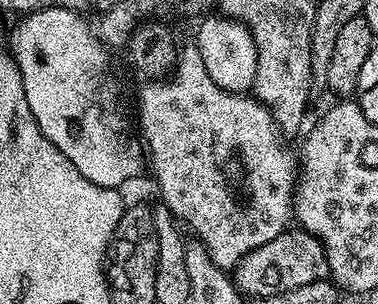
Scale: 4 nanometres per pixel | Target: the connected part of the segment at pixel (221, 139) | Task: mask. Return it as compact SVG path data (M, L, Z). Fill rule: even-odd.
M191 44L178 51L175 65L169 76L162 80L151 80L147 87L139 94L139 118L137 114L137 130L141 135L142 145L145 147L145 158L149 163L149 170L155 173L159 181L159 194L162 205L171 209L171 215L175 217L184 227L188 226L193 233L199 237L198 245L202 247L211 263L224 272L234 271L236 264L253 252L253 248L261 248L261 244L267 244L277 236L281 236L283 230L288 229L293 222L293 187L297 181L297 154L291 151L283 143L284 135L275 124L275 117L270 110L254 96L247 94L234 94L225 88L217 88L209 72L205 69L205 60L201 60L201 52L198 45Z

